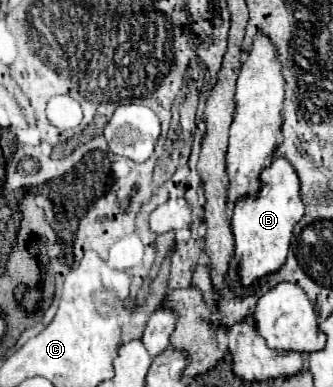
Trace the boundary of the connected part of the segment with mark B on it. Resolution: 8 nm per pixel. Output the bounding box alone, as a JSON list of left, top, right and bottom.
[231,157,305,285]

